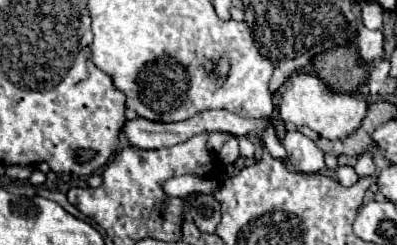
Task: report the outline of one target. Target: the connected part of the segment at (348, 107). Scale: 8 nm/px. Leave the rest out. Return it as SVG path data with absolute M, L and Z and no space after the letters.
M293 73L283 87L279 111L285 123L293 123L297 127L307 125L325 139L345 139L347 135L351 135L351 131L359 129L359 123L363 121L367 107L369 105L363 99L357 99L353 95L335 93L321 79L313 75Z

